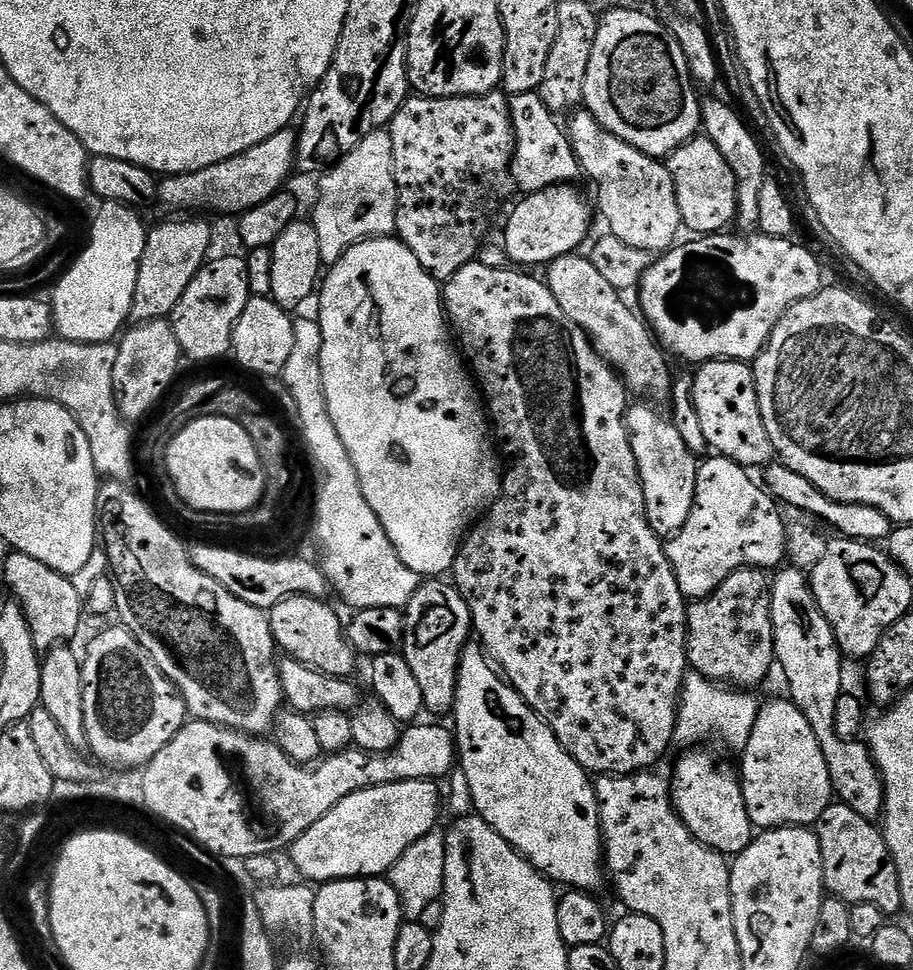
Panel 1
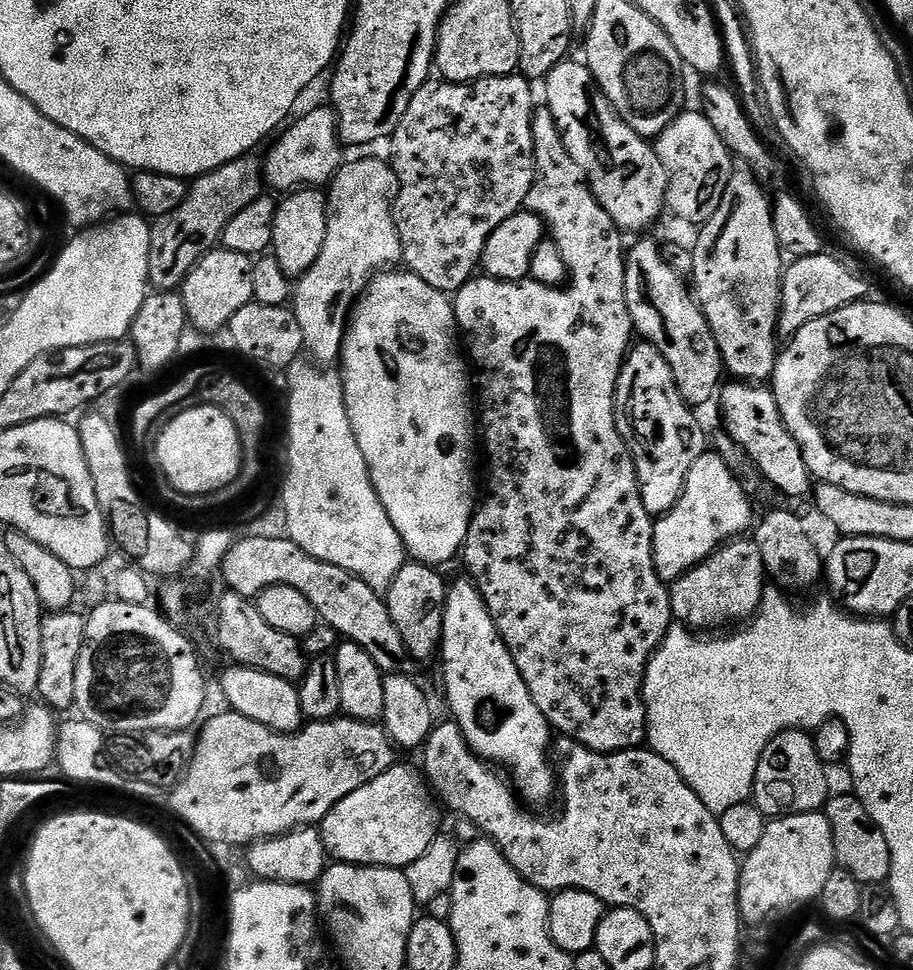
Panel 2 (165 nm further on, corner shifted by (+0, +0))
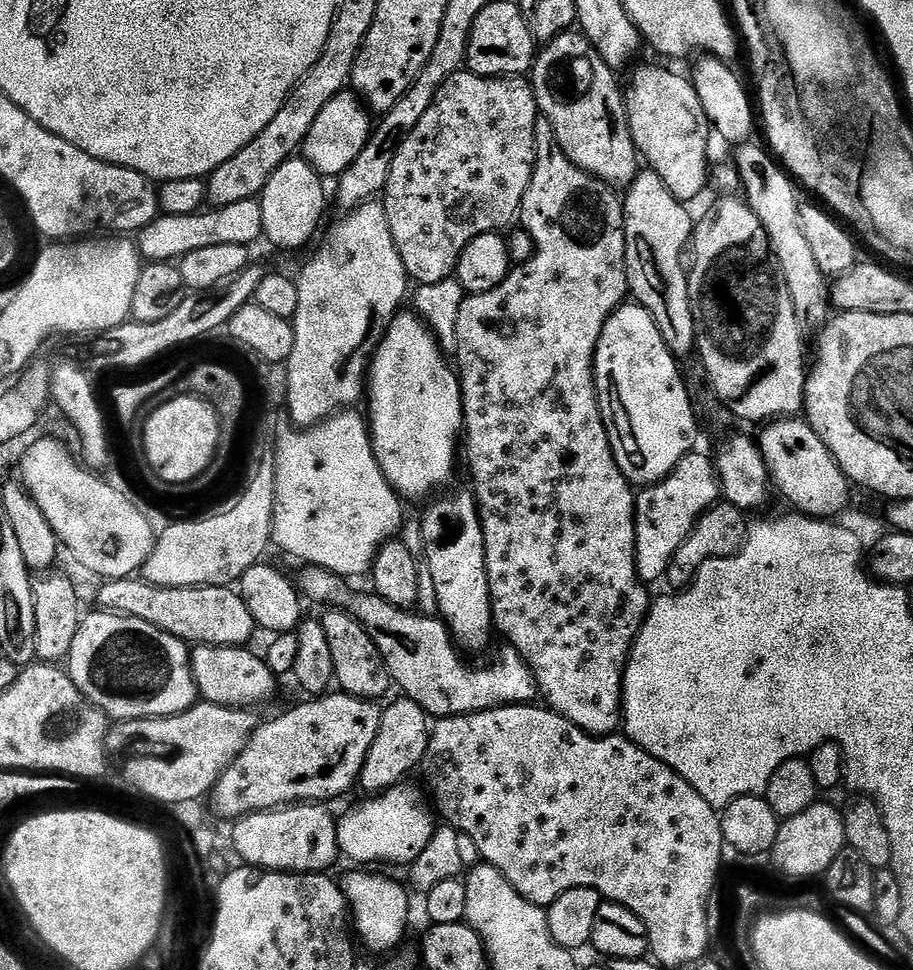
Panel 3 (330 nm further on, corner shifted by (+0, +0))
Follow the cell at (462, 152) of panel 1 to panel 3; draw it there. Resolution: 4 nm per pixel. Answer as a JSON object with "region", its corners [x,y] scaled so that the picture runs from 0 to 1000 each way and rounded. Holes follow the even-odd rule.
{"region":[[[505,72],[482,90],[475,105],[471,105],[471,113],[458,125],[458,130],[449,134],[449,138],[438,147],[432,167],[427,171],[427,184],[423,188],[418,199],[418,209],[423,216],[423,225],[427,229],[427,241],[432,245],[432,254],[436,258],[436,266],[440,266],[440,274],[445,274],[448,290],[457,294],[474,293],[485,289],[496,288],[502,266],[506,266],[506,258],[515,254],[524,241],[548,239],[555,236],[560,227],[564,228],[570,221],[572,204],[583,187],[587,174],[587,98],[582,86],[574,80],[540,80],[538,78],[520,78],[518,74]]]}

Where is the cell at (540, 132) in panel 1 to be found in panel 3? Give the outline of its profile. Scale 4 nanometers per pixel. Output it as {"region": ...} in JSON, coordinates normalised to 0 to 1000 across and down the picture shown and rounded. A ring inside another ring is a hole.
{"region":[[[594,118],[587,121],[587,174],[583,180],[581,192],[576,196],[576,200],[572,204],[572,212],[567,224],[568,230],[581,241],[586,260],[575,272],[562,275],[558,279],[555,287],[545,295],[541,295],[541,299],[532,299],[532,303],[513,303],[509,304],[506,311],[506,320],[502,320],[502,344],[499,345],[499,361],[497,364],[497,379],[504,390],[504,405],[508,411],[508,444],[506,446],[506,470],[513,473],[513,491],[517,494],[515,506],[521,512],[521,525],[526,531],[526,542],[530,552],[530,578],[532,579],[532,592],[535,593],[535,607],[537,608],[537,616],[539,618],[539,642],[542,651],[553,656],[555,663],[564,668],[565,673],[578,685],[578,689],[583,692],[587,700],[587,708],[590,716],[596,718],[595,725],[605,733],[610,734],[616,740],[620,740],[629,748],[636,751],[639,755],[645,759],[665,759],[676,754],[677,747],[681,742],[681,714],[683,712],[683,689],[688,685],[688,673],[692,671],[692,664],[697,660],[697,655],[701,652],[705,639],[710,635],[712,626],[711,607],[708,605],[701,593],[697,591],[697,513],[698,508],[694,506],[693,500],[688,498],[688,494],[681,489],[681,485],[677,480],[677,476],[670,467],[668,460],[668,452],[666,444],[662,438],[662,432],[657,426],[657,415],[653,409],[653,385],[648,381],[648,375],[653,371],[653,358],[655,357],[655,348],[659,344],[659,340],[664,336],[664,332],[669,328],[675,319],[685,312],[686,306],[689,304],[688,295],[688,275],[686,274],[686,241],[683,240],[683,212],[680,203],[676,201],[671,195],[658,188],[653,181],[647,181],[644,177],[639,177],[629,167],[624,167],[624,163],[620,163],[620,159],[613,153],[613,147],[609,145],[607,134],[602,130],[602,126]]]}

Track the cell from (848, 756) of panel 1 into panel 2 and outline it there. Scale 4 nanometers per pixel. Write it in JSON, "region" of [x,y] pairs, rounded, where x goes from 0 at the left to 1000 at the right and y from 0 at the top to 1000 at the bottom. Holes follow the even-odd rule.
{"region":[[[841,526],[836,529],[838,532],[834,536],[831,533],[826,544],[826,556],[830,567],[835,567],[835,579],[840,597],[864,611],[881,610],[884,606],[892,605],[897,596],[899,599],[900,572],[883,553],[877,533],[873,530],[871,532],[867,528],[854,527]]]}

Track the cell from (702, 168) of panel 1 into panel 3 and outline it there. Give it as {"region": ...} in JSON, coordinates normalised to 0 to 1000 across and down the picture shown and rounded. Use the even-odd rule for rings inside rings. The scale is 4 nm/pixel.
{"region":[[[705,66],[693,72],[688,87],[686,82],[683,111],[688,115],[692,145],[704,168],[719,177],[725,188],[729,188],[729,196],[734,196],[738,204],[747,208],[765,205],[770,200],[771,193],[774,195],[778,190],[775,174],[773,175],[778,129],[773,113],[769,113],[769,101],[765,101],[765,93],[760,93],[757,81],[752,77],[744,78],[732,70],[722,70],[719,66]]]}

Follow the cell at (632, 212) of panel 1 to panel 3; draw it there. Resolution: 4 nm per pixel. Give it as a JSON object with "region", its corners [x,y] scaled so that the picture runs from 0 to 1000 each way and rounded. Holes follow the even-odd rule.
{"region":[[[634,32],[618,33],[590,51],[586,66],[583,67],[581,86],[587,98],[588,112],[602,126],[613,153],[639,177],[655,182],[671,196],[687,195],[703,175],[690,130],[688,115],[683,111],[681,87],[675,84],[676,75],[653,55],[651,47]]]}

